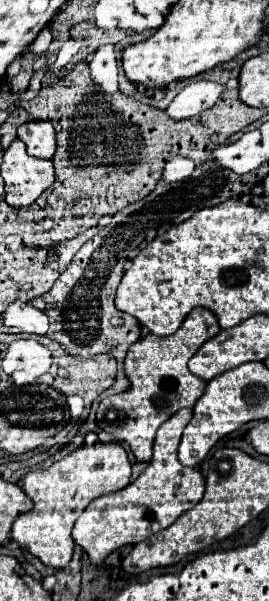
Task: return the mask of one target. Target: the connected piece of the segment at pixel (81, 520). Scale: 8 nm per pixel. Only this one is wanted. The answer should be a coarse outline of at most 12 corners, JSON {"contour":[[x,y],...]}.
{"contour":[[192,409],[164,421],[148,467],[72,529],[92,563],[166,529],[204,495],[178,461]]}

